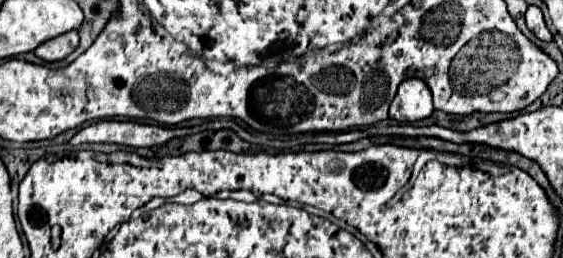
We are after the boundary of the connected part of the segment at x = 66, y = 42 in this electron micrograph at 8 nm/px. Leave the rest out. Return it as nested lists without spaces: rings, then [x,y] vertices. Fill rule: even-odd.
[[[72,29],[54,39],[40,43],[34,53],[44,61],[58,61],[58,59],[64,59],[76,45],[78,45],[78,31]]]

